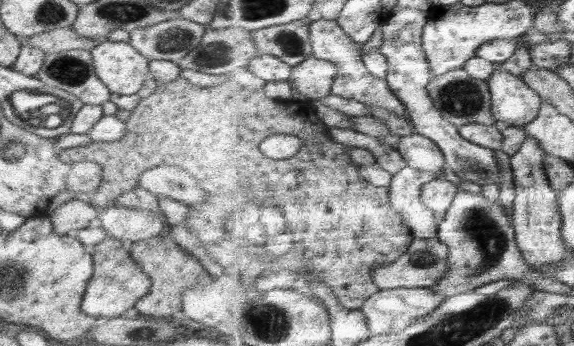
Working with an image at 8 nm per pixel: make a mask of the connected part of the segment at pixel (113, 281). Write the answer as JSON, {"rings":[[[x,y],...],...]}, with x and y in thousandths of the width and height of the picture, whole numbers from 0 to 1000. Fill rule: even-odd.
{"rings":[[[188,685],[185,694],[157,720],[164,754],[162,798],[152,818],[139,896],[153,913],[166,916],[171,928],[186,919],[213,916],[218,902],[232,887],[263,835],[263,809],[256,789],[240,769],[237,754],[214,717],[214,697]]]}

